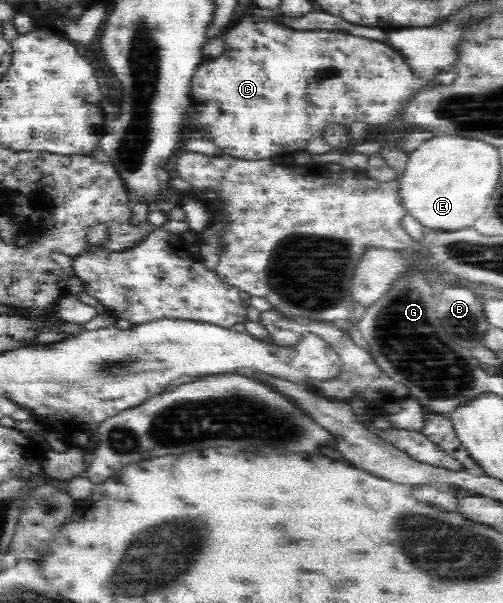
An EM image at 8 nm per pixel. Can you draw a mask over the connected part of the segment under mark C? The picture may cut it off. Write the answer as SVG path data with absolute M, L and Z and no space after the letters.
M252 16L244 18L238 22L238 26L234 26L226 36L224 36L224 44L226 50L223 50L222 56L208 58L204 60L200 66L196 68L191 81L191 106L197 113L196 122L202 131L202 134L211 140L220 150L222 155L229 157L240 157L245 161L258 161L260 159L272 159L276 155L286 156L294 152L300 151L300 148L305 148L307 142L320 137L320 133L326 126L350 125L352 122L365 122L366 124L386 124L392 122L394 117L399 116L403 112L403 107L407 103L408 96L412 95L414 88L418 83L414 81L414 76L411 76L410 70L401 60L400 55L392 50L387 44L382 41L364 38L345 33L340 30L296 30L290 28L275 20L260 20L262 24L254 22Z

